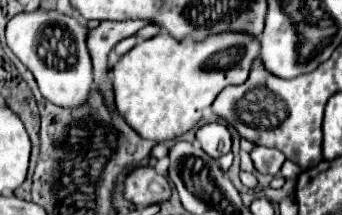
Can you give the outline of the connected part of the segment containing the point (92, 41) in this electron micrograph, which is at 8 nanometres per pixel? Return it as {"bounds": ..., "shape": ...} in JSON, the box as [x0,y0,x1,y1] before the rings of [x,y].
{"bounds":[88,19,150,99],"shape":[[[136,19],[136,21],[104,21],[88,35],[88,49],[94,63],[94,83],[102,91],[104,97],[114,99],[112,93],[112,79],[108,75],[108,53],[114,49],[116,43],[122,39],[138,33],[142,27],[146,27],[150,21]]]}

